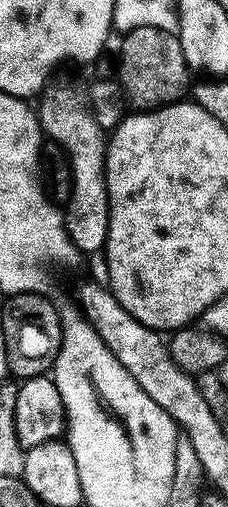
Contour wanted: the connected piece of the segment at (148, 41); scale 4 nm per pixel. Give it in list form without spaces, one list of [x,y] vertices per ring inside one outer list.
[[[134,27],[129,33],[123,34],[122,40],[118,82],[127,104],[133,110],[161,109],[163,105],[176,104],[187,94],[184,92],[188,89],[190,70],[176,33],[162,31],[158,27]]]

